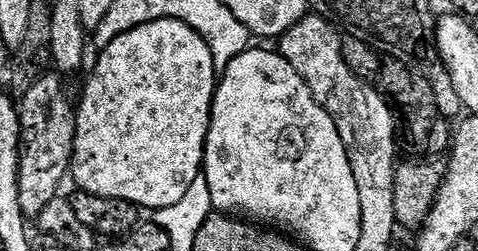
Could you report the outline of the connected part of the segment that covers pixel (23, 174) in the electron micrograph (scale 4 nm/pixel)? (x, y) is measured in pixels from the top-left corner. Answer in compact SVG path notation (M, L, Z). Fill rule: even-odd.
M58 74L41 76L33 86L21 93L18 117L22 143L18 157L18 201L23 217L37 218L62 189L62 179L67 179L68 169L74 163L76 138L76 104L66 93L66 84Z

